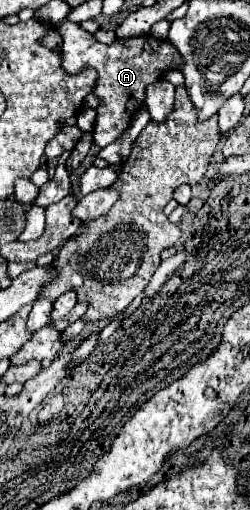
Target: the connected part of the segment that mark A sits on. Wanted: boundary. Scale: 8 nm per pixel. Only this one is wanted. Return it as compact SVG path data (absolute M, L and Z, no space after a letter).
M61 21L57 23L57 31L63 37L61 49L61 67L67 73L81 73L85 67L97 71L97 83L93 87L93 95L101 101L93 125L93 143L97 147L107 147L115 139L119 139L129 127L133 115L143 107L147 97L147 87L163 79L163 75L171 69L181 69L183 55L169 43L167 39L157 39L151 33L127 39L115 39L111 45L99 43L91 33L83 31L75 23Z

